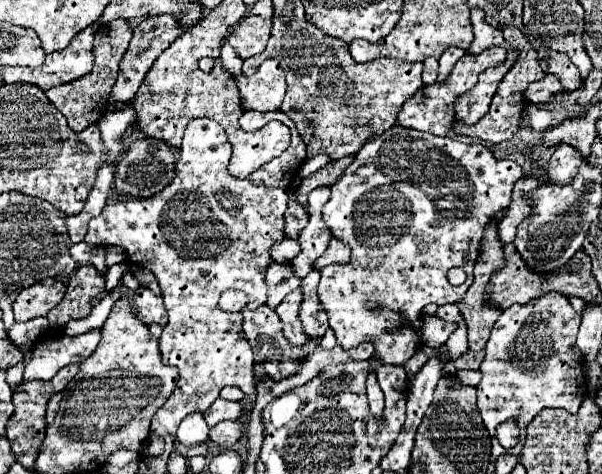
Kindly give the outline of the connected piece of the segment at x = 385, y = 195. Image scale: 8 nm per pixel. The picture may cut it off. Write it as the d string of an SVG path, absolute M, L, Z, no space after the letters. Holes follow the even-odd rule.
M393 125L387 135L369 139L355 155L351 167L347 167L343 179L331 187L331 199L323 207L323 221L333 237L351 247L349 263L321 269L319 299L329 315L329 327L337 337L337 345L349 351L361 343L371 343L375 351L369 359L391 365L403 365L411 359L421 343L421 309L429 303L447 305L465 299L473 283L473 265L479 255L483 229L497 211L509 207L513 183L521 177L523 171L515 161L499 161L479 143L467 145L451 137L435 137L399 125ZM451 267L465 269L467 281L463 285L453 287L447 281Z

